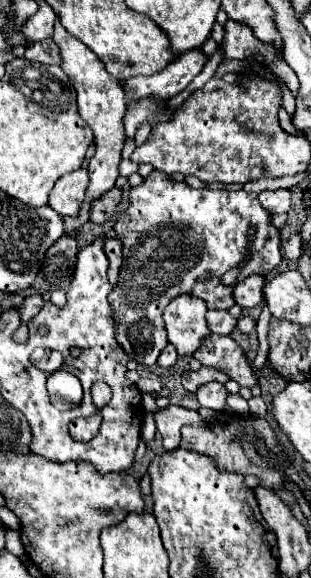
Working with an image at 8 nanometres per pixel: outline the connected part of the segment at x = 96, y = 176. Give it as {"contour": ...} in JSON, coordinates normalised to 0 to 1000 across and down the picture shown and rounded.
{"contour":[[[190,28],[177,35],[177,59],[170,59],[170,73],[190,80],[196,87],[196,118],[203,125],[222,131],[235,152],[248,156],[248,183],[254,183],[254,197],[260,204],[293,218],[299,232],[305,232],[305,270],[286,280],[286,325],[280,325],[280,339],[267,349],[267,360],[254,367],[254,374],[241,377],[209,377],[209,398],[248,398],[260,394],[280,381],[286,381],[286,353],[293,346],[325,343],[344,329],[357,329],[370,322],[370,311],[383,304],[376,291],[389,280],[389,256],[408,242],[402,228],[395,228],[395,197],[402,197],[402,159],[389,152],[389,142],[370,138],[325,111],[318,97],[305,97],[293,90],[293,83],[280,83],[260,69],[241,69],[196,42],[190,42]]]}

